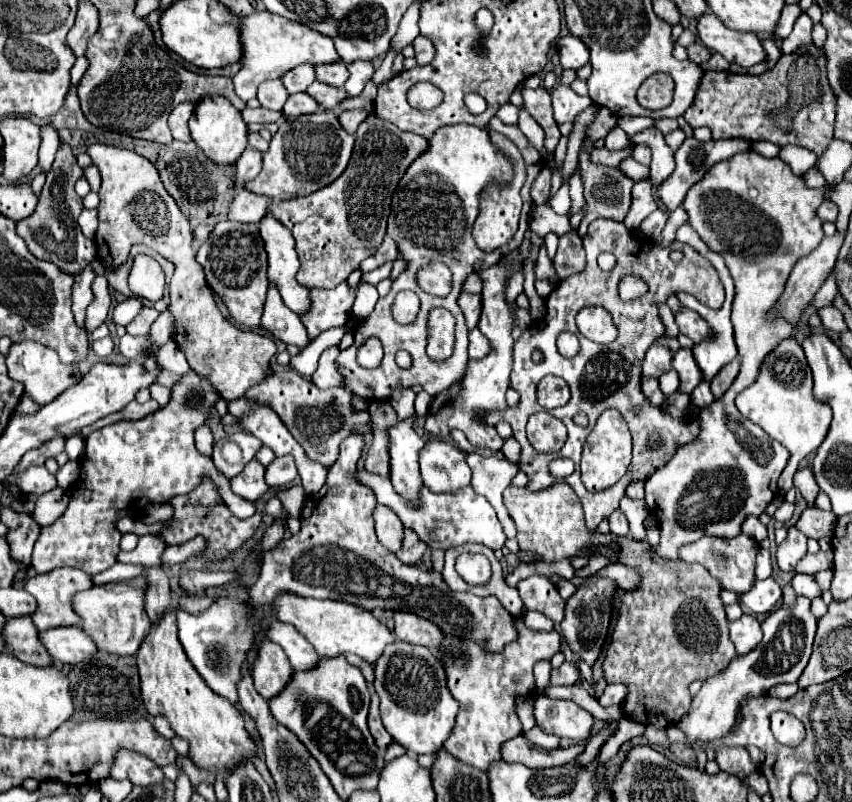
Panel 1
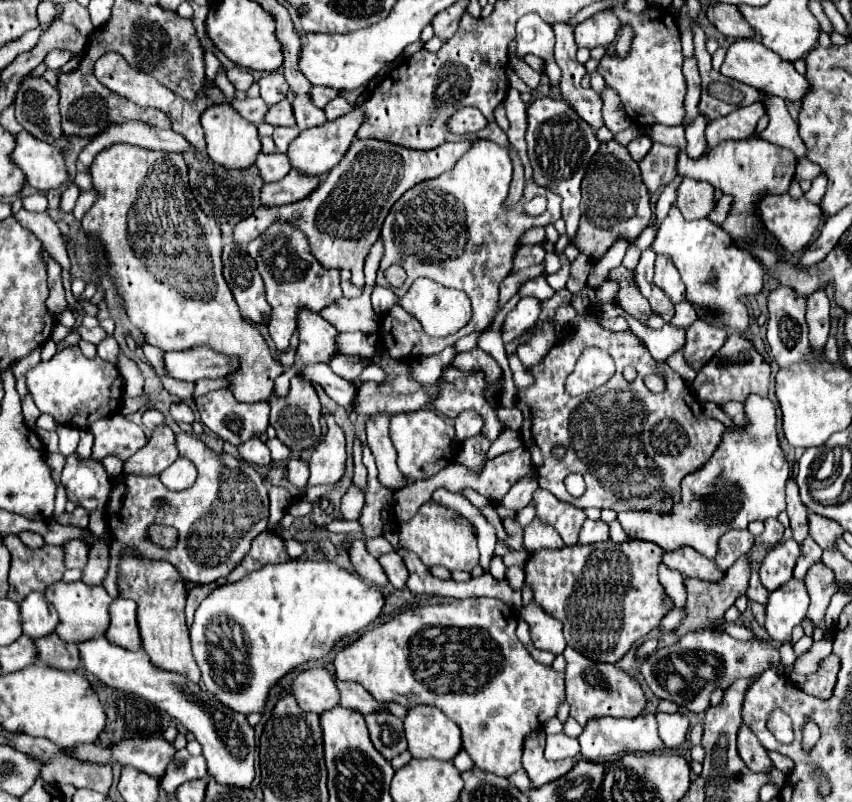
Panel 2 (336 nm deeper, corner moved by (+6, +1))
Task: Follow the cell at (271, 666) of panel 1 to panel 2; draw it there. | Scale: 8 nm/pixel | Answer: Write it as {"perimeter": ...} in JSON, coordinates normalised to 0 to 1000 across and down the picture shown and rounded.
{"perimeter":[[[364,833],[350,838],[340,863],[347,868],[357,888],[378,890],[399,878],[394,845],[385,833]]]}

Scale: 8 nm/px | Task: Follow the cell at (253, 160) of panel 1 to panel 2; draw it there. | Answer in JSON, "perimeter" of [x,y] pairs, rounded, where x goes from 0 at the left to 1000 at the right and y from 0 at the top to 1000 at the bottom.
{"perimeter":[[[308,190],[300,200],[300,207],[305,209],[305,219],[310,222],[310,227],[326,227],[343,212],[338,195],[329,190],[322,190],[322,192]]]}

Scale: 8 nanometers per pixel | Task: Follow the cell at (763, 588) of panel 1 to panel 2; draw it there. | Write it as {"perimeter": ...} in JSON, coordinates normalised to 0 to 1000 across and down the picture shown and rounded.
{"perimeter":[[[925,723],[904,741],[899,756],[899,788],[913,803],[930,800],[930,783],[937,781],[948,761],[948,736],[944,723]]]}

